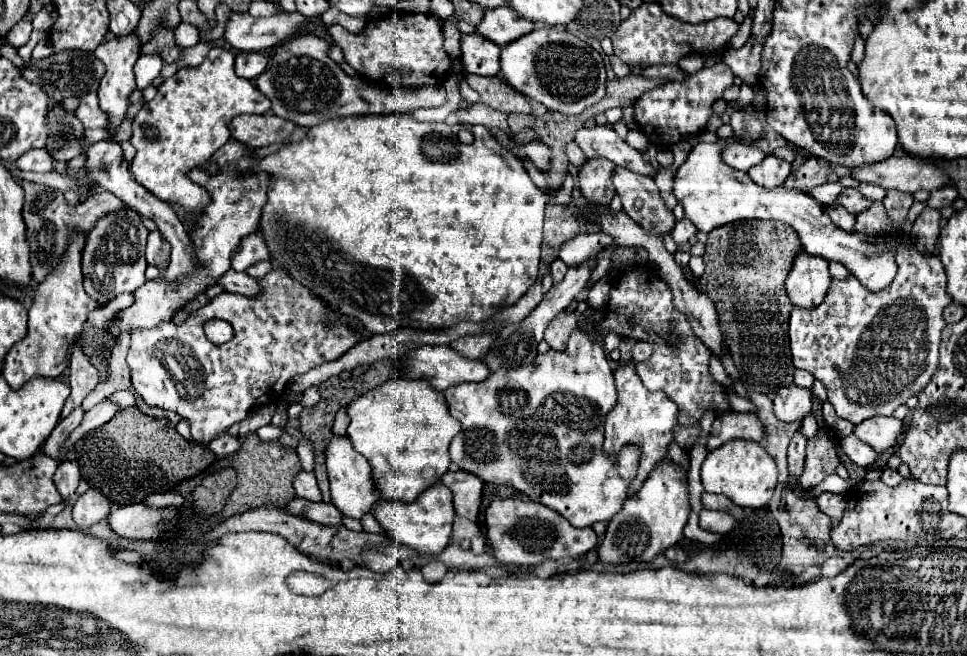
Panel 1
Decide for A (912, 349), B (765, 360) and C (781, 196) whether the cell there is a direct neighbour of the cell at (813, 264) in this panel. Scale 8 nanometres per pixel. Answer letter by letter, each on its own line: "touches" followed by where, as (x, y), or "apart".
A: touches (819, 304)
B: touches (787, 276)
C: touches (815, 255)

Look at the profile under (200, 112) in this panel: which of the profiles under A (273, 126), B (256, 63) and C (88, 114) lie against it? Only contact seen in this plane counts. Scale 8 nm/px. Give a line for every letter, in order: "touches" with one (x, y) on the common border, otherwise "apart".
A: touches (242, 114)
B: touches (237, 74)
C: apart

